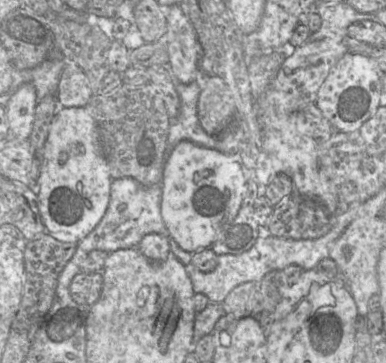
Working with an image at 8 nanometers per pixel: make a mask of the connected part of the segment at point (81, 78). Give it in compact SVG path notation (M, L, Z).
M65 62L56 98L66 108L86 107L93 96L88 77L74 62Z

